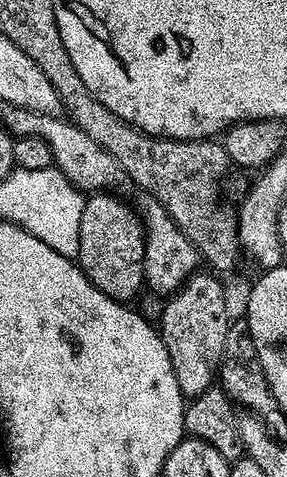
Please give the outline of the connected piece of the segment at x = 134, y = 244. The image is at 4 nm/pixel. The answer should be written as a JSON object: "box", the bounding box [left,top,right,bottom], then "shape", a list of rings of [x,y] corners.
{"box":[75,191,145,303],"shape":[[[109,191],[86,196],[83,219],[79,219],[79,251],[75,260],[89,282],[103,291],[103,295],[122,303],[132,302],[132,297],[145,285],[145,226],[141,223],[140,212]]]}

